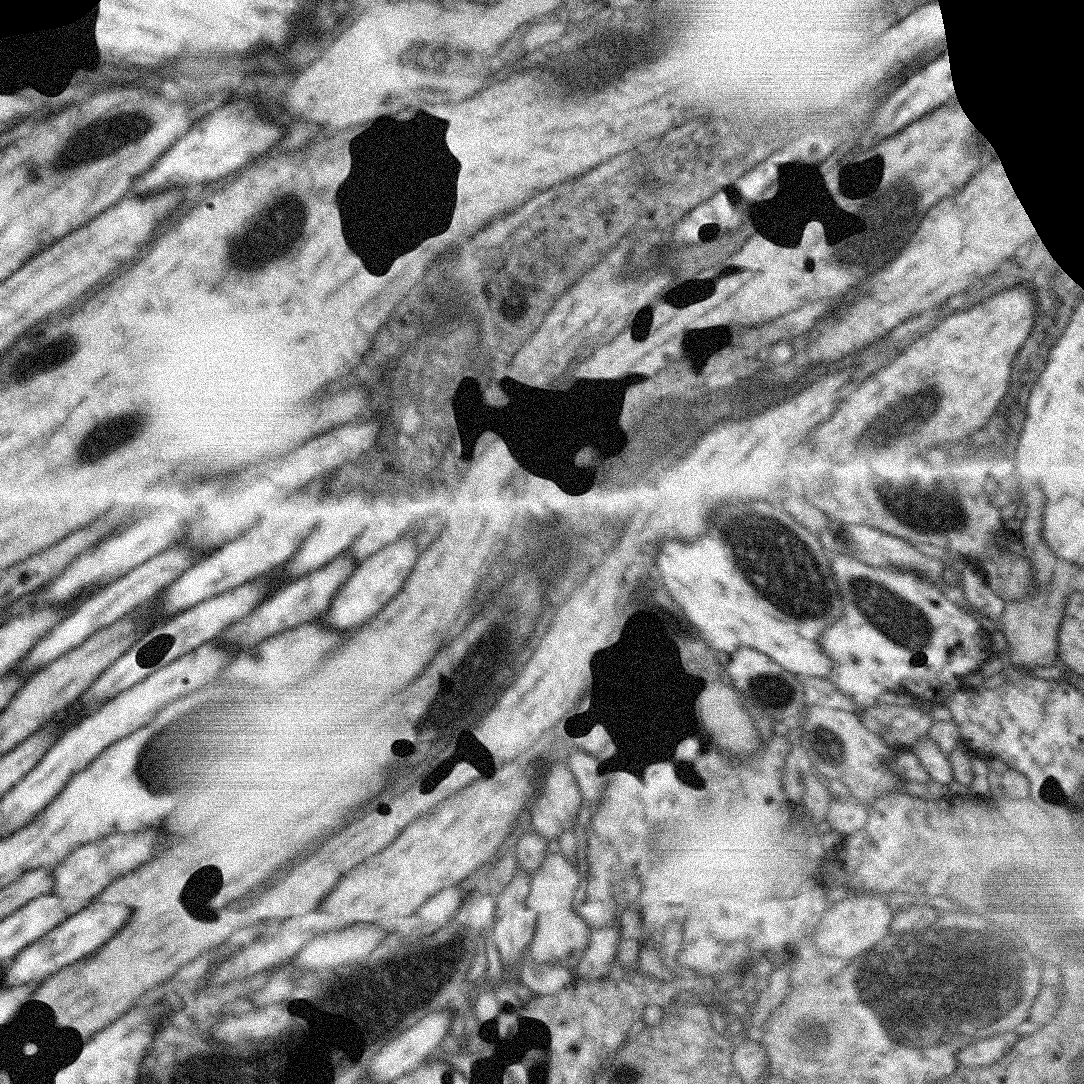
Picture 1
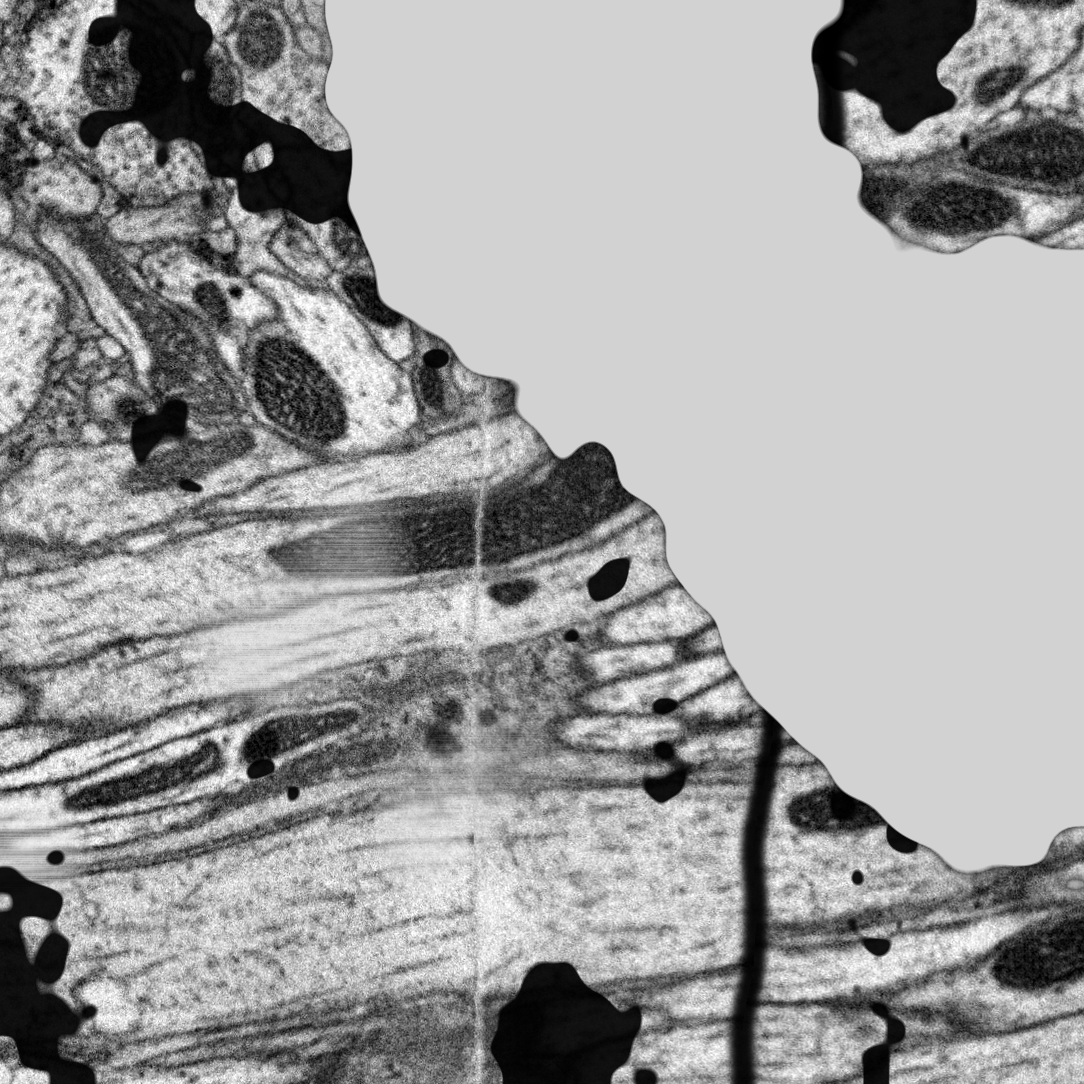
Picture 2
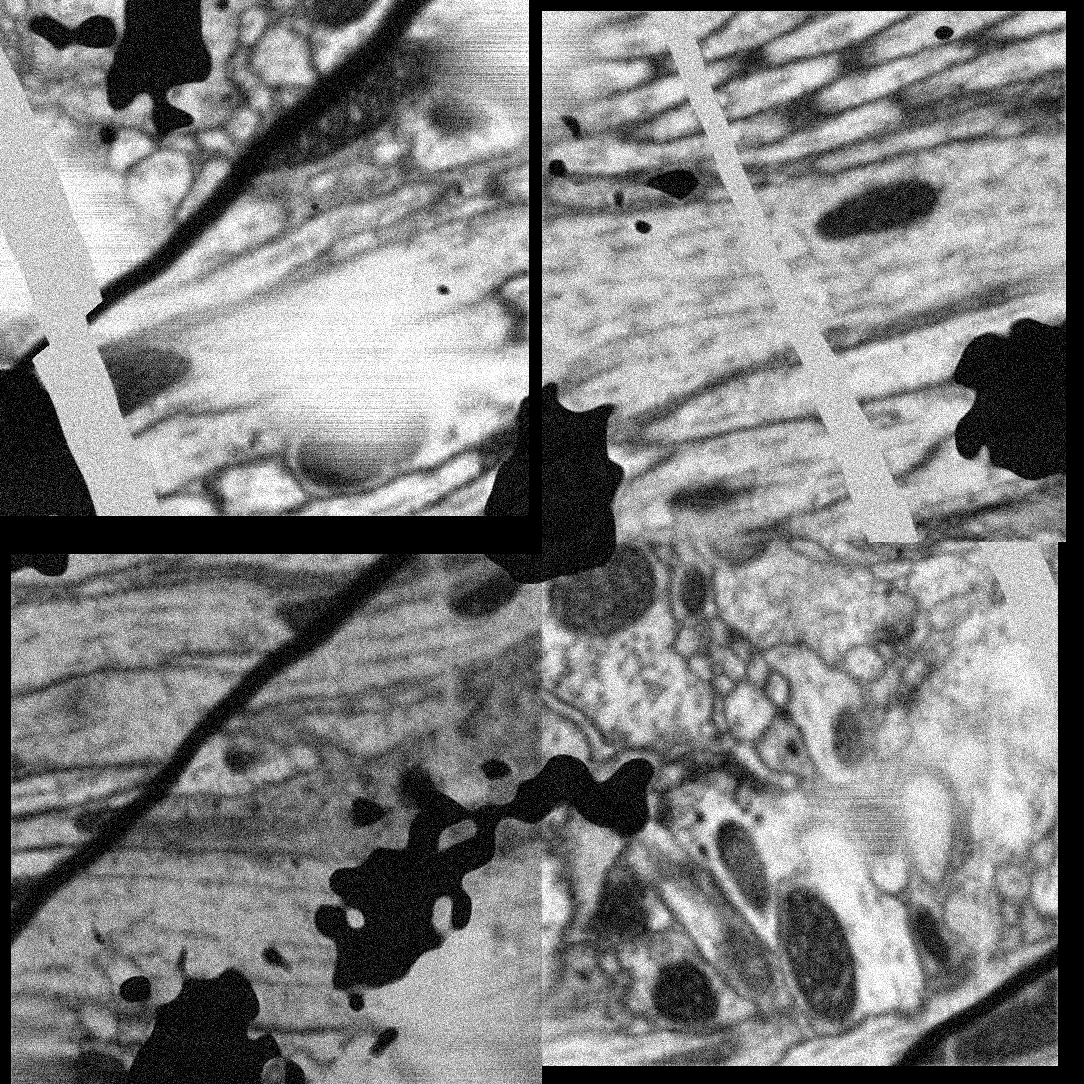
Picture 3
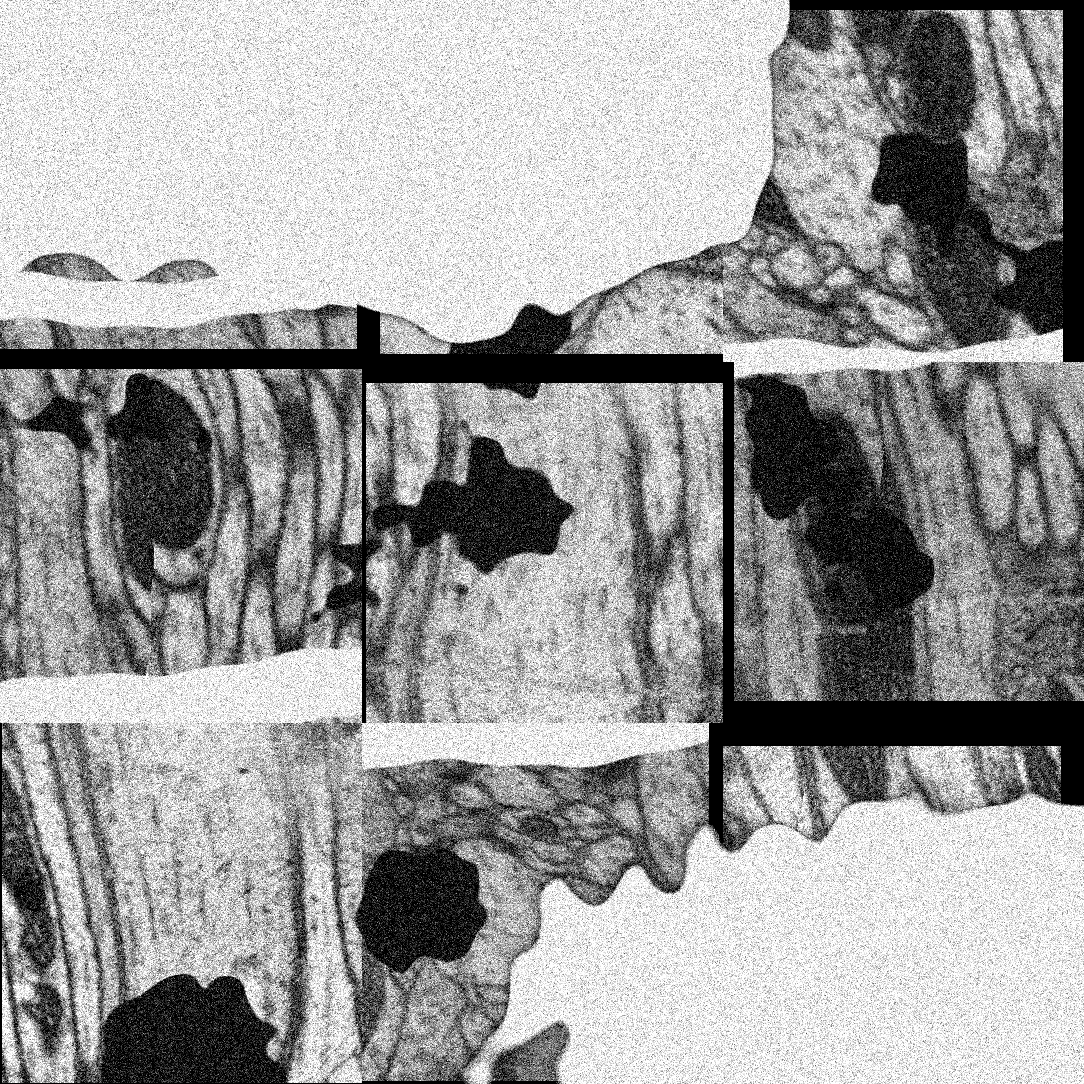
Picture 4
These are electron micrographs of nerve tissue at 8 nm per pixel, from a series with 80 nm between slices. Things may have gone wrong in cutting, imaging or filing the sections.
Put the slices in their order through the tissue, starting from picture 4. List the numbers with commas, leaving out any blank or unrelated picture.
4, 2, 3, 1

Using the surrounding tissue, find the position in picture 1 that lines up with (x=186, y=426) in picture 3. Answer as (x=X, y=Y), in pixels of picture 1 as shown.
(x=404, y=670)

